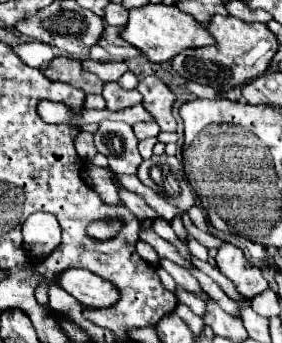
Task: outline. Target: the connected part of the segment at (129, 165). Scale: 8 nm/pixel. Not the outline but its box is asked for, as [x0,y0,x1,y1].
[93,120,143,174]

